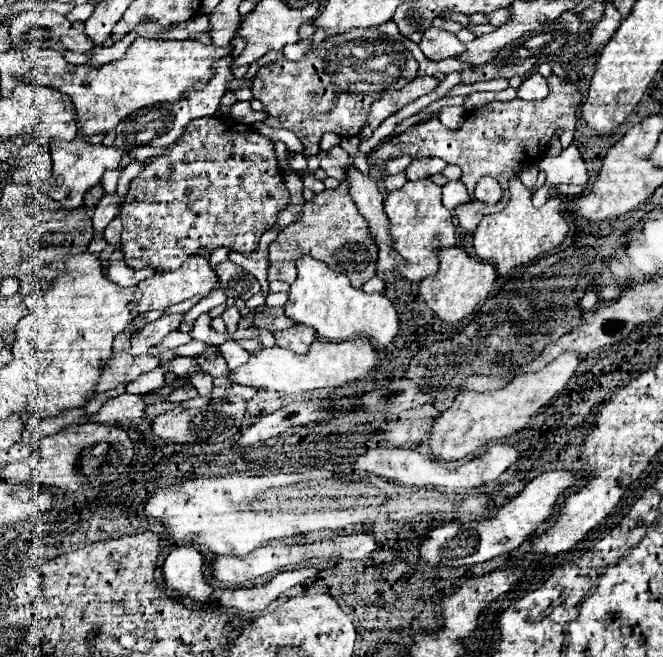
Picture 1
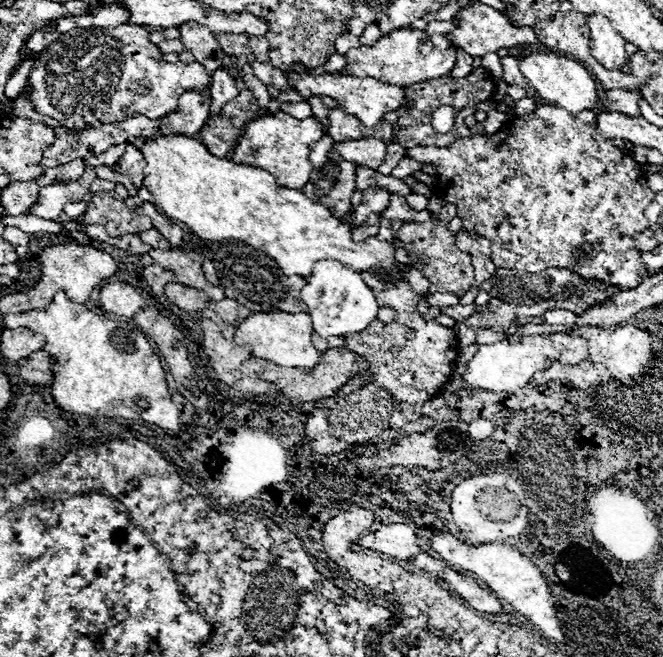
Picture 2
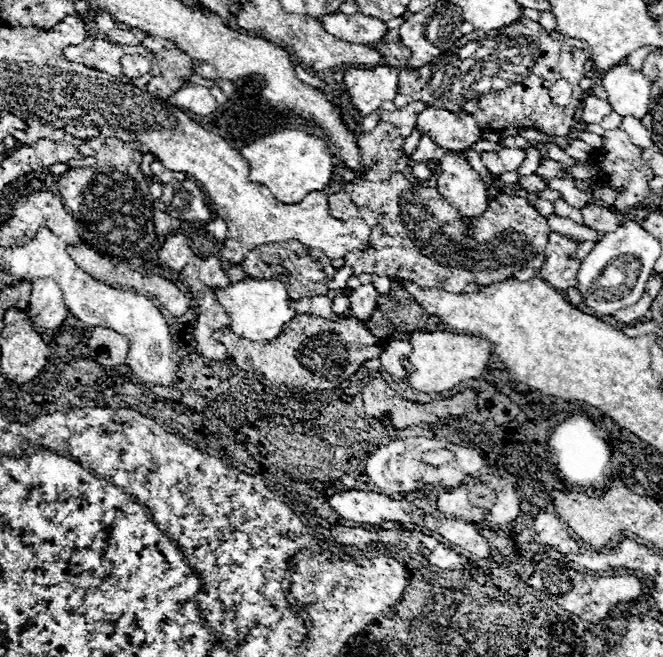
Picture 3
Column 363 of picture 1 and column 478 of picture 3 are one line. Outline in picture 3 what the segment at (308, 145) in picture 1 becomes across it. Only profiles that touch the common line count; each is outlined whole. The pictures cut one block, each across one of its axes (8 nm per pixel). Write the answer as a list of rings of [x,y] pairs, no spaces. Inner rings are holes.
[[[520,18],[516,26],[508,26],[504,30],[484,32],[476,28],[462,36],[462,42],[452,44],[448,52],[440,54],[436,62],[430,62],[420,70],[407,66],[411,52],[404,44],[384,44],[382,40],[376,40],[372,46],[380,52],[387,65],[400,70],[398,94],[394,98],[398,108],[424,102],[426,106],[448,108],[450,112],[474,114],[480,130],[502,132],[506,128],[536,128],[556,136],[566,136],[570,132],[574,112],[580,102],[578,82],[586,74],[584,64],[590,58],[586,56],[586,50],[552,38],[530,18]],[[560,78],[566,78],[572,86],[576,86],[572,102],[566,108],[556,108],[548,96],[550,86]]]

